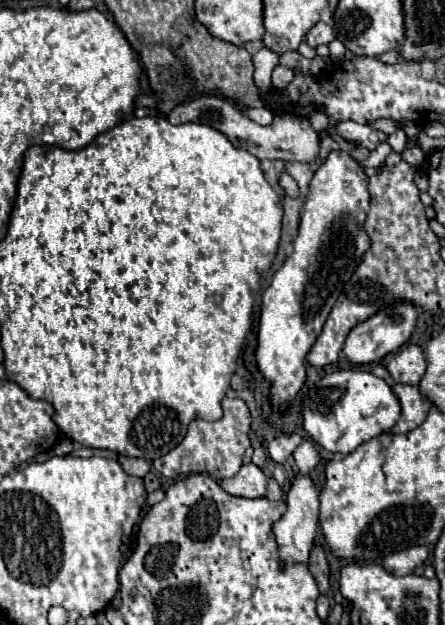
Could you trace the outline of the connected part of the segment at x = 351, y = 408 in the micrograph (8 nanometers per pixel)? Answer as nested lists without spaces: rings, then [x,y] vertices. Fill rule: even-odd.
[[[339,370],[327,374],[315,388],[311,388],[303,402],[305,432],[329,452],[349,454],[359,444],[387,432],[401,414],[401,404],[391,386],[371,372]]]

